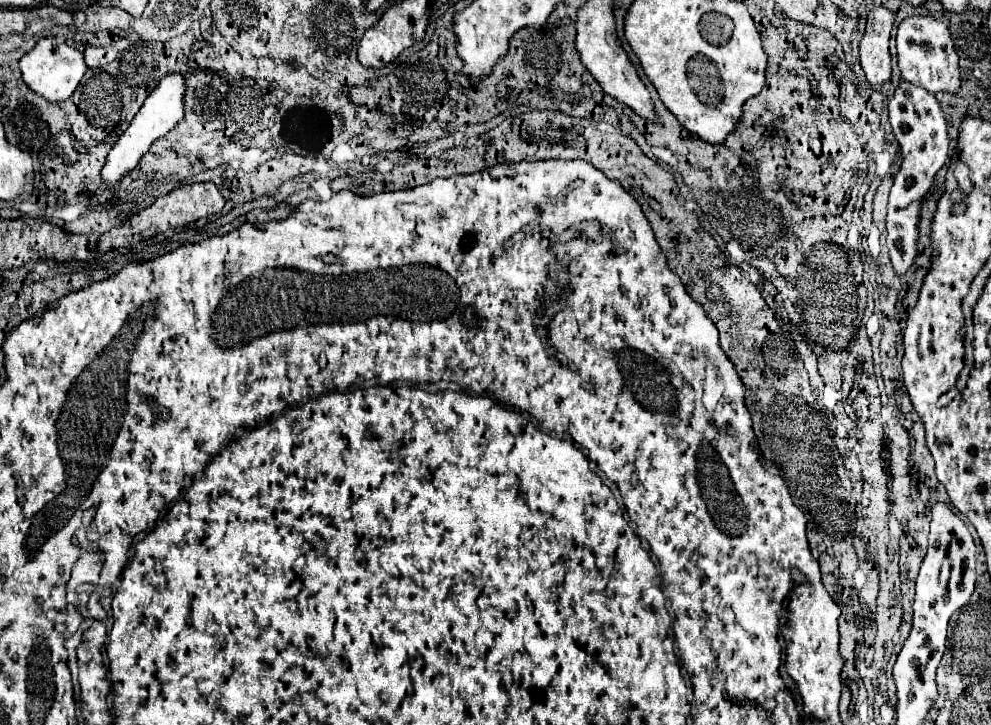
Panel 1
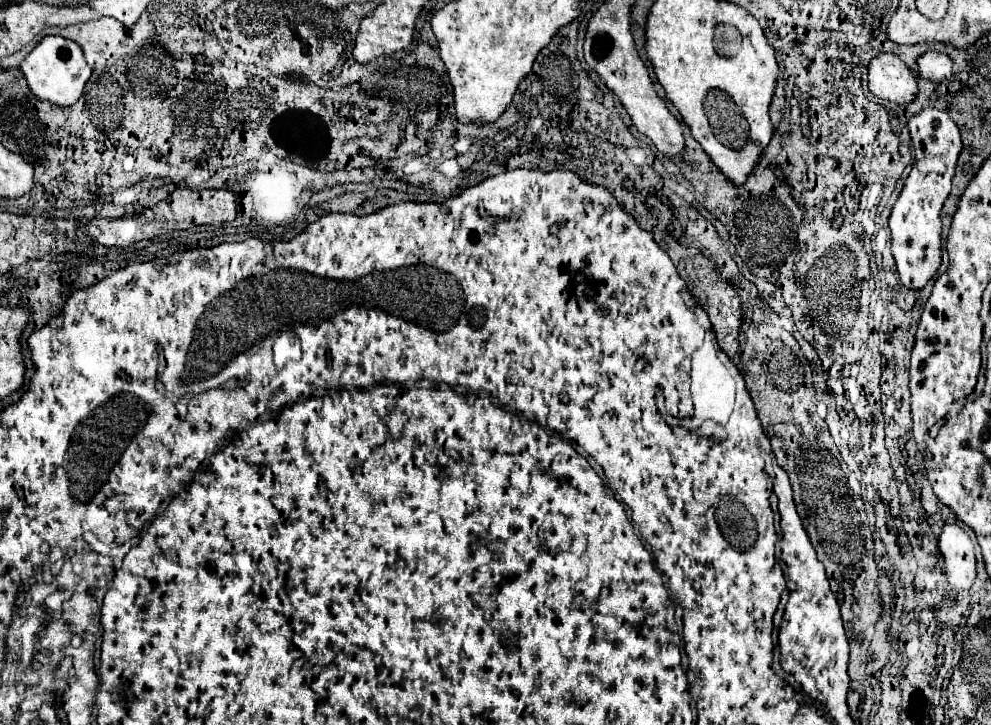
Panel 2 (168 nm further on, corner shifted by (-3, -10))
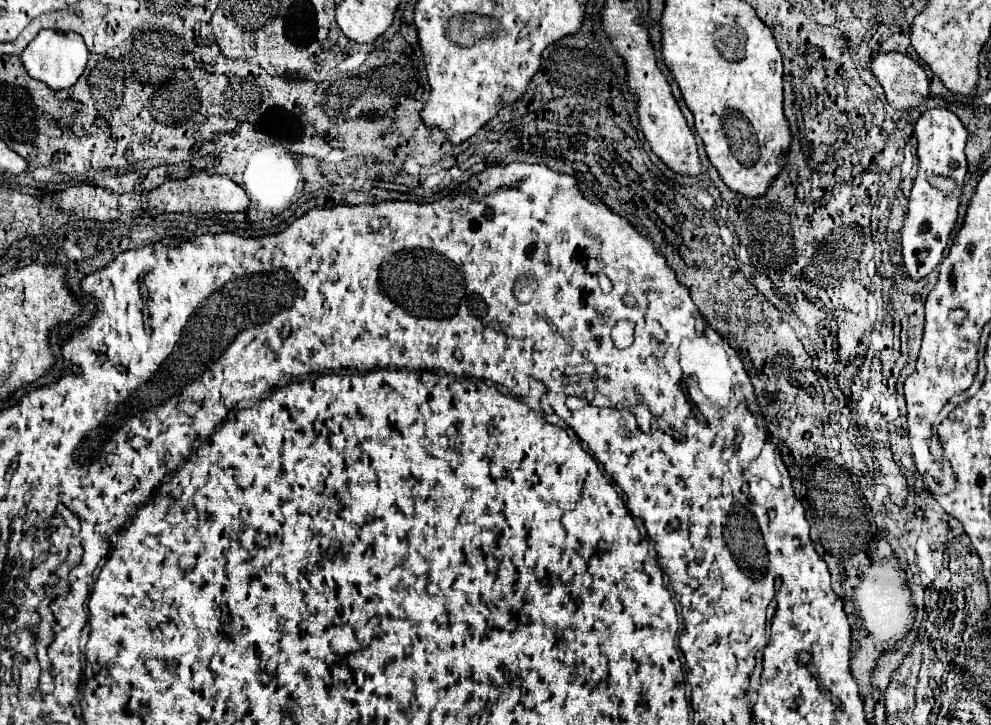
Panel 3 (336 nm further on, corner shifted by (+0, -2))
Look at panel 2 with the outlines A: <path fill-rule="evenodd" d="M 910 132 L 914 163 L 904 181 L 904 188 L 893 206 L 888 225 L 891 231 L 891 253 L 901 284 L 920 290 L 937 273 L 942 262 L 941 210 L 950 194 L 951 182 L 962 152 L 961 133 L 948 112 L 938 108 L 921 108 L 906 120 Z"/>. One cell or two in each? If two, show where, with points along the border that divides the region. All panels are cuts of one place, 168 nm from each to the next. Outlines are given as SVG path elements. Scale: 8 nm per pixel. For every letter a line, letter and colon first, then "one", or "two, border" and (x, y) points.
A: one

